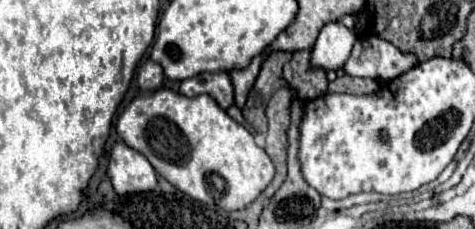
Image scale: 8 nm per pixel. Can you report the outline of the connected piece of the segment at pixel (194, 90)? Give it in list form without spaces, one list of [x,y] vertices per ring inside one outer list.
[[[200,73],[192,79],[184,79],[180,83],[180,93],[186,97],[196,97],[206,93],[222,109],[228,109],[234,103],[234,89],[228,73]]]

